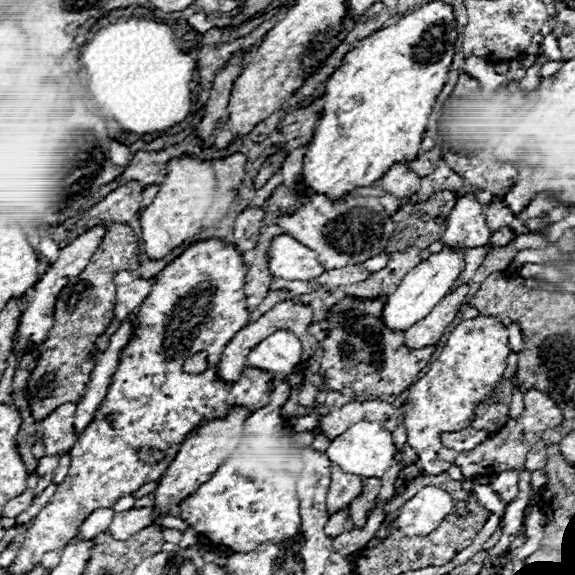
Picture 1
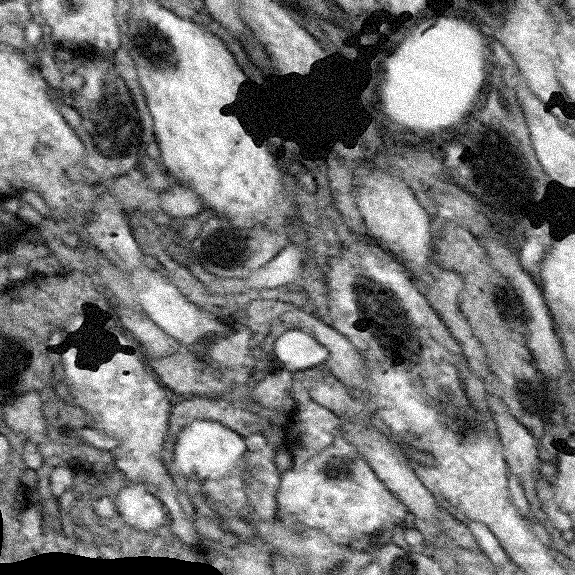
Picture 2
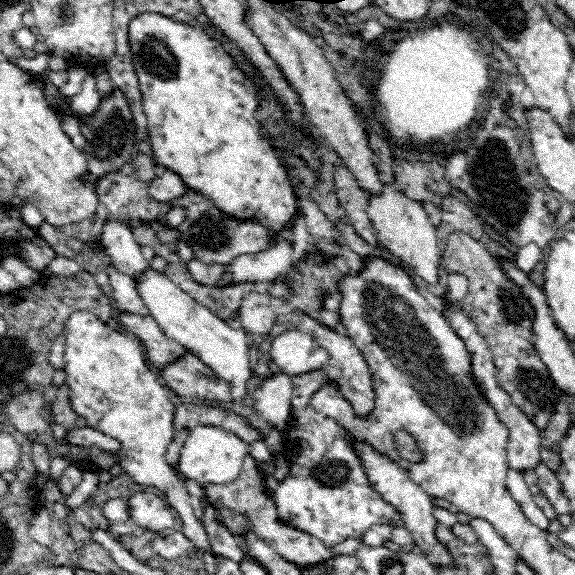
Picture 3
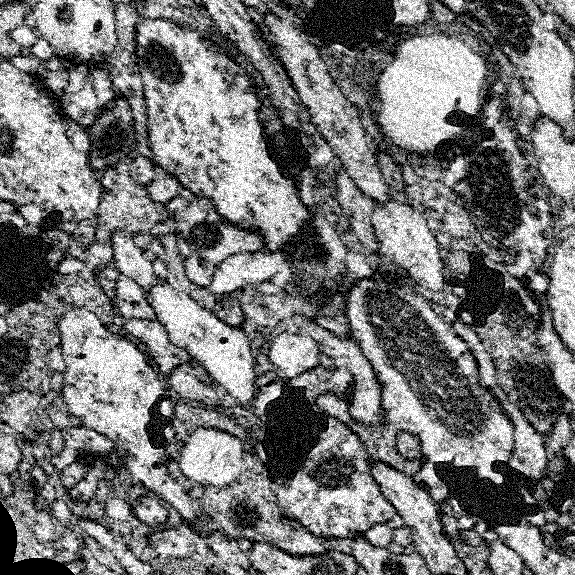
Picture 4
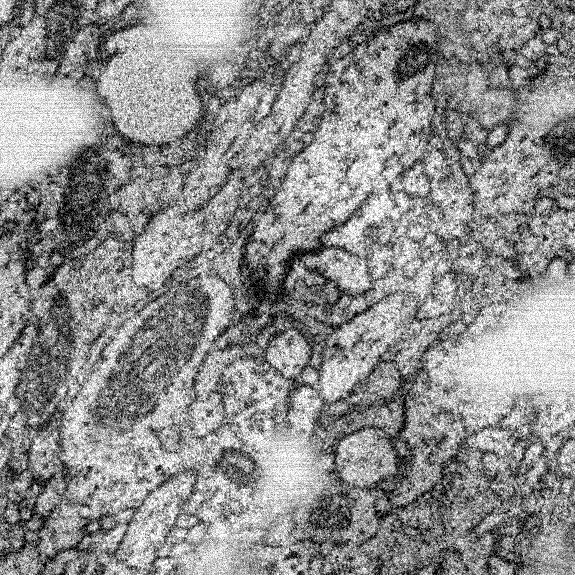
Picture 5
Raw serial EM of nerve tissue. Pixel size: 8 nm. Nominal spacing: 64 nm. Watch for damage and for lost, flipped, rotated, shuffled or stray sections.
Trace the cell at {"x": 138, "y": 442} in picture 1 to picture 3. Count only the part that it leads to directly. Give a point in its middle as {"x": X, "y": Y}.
{"x": 421, "y": 375}

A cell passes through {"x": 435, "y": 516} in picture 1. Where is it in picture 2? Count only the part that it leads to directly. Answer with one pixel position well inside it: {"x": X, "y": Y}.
{"x": 140, "y": 511}

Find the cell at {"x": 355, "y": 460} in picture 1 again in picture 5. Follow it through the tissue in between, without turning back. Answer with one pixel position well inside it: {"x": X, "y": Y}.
{"x": 365, "y": 459}

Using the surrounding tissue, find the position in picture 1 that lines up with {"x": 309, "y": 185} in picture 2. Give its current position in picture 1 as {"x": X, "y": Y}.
{"x": 264, "y": 179}

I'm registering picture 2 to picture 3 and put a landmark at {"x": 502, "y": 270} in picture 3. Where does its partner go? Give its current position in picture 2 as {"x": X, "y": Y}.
{"x": 503, "y": 271}

